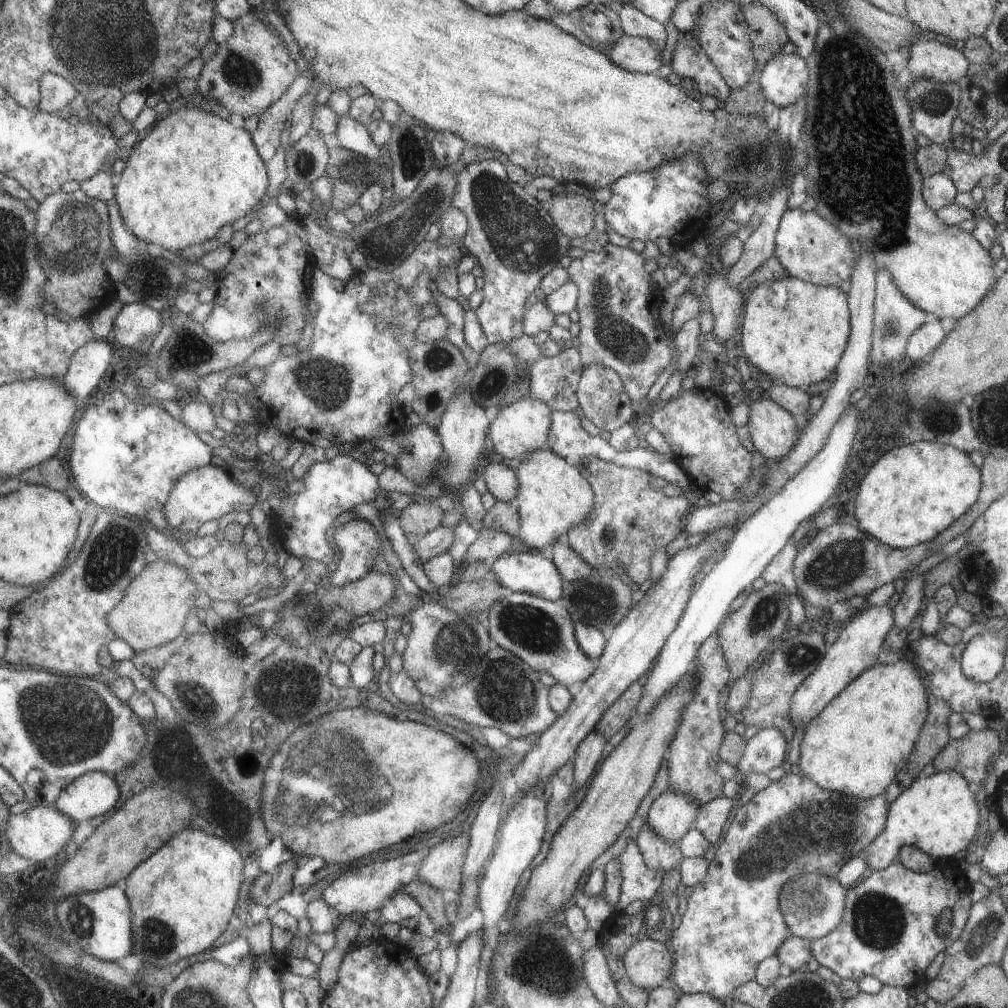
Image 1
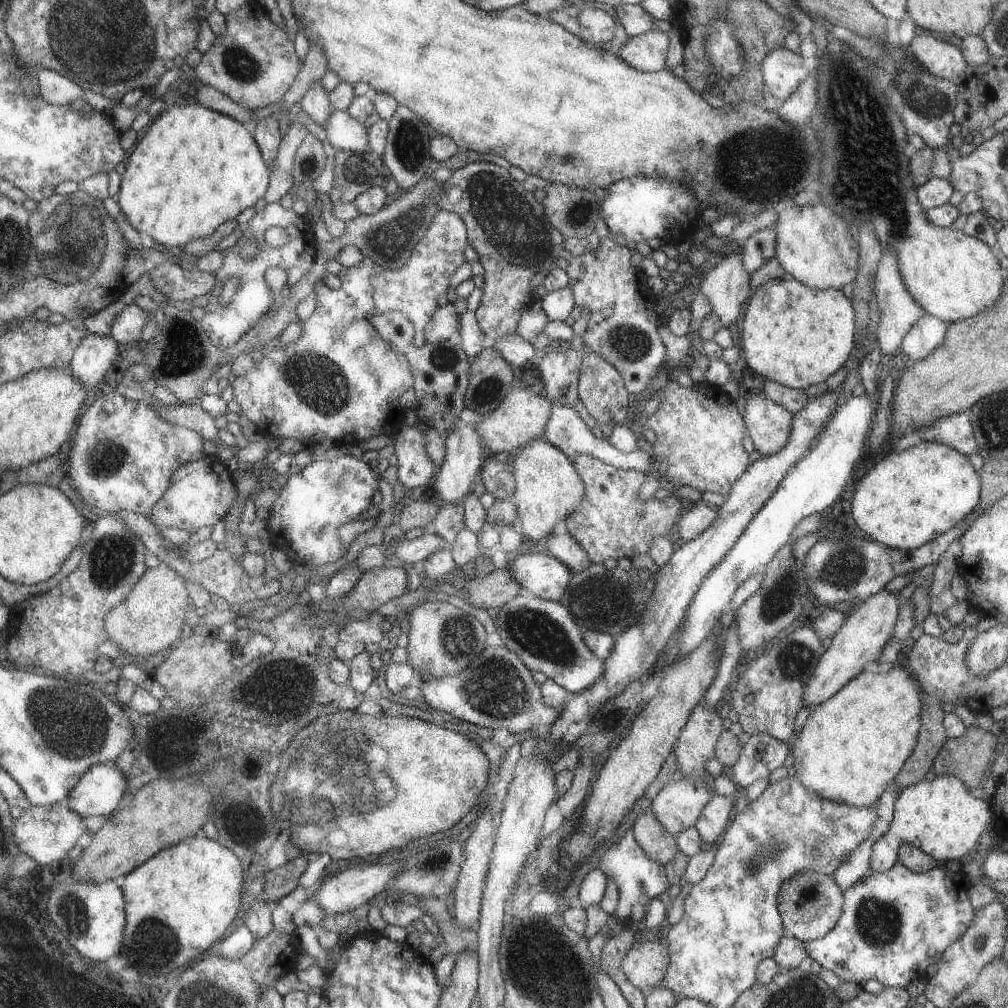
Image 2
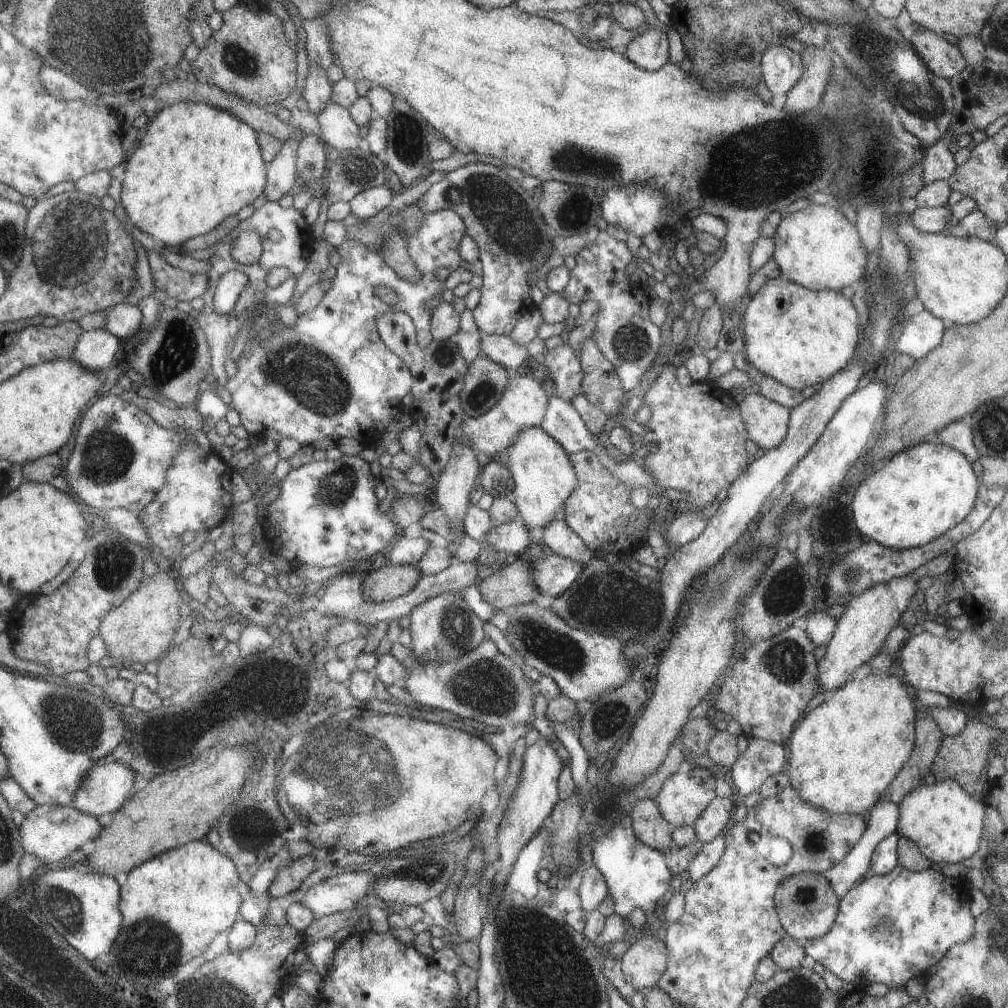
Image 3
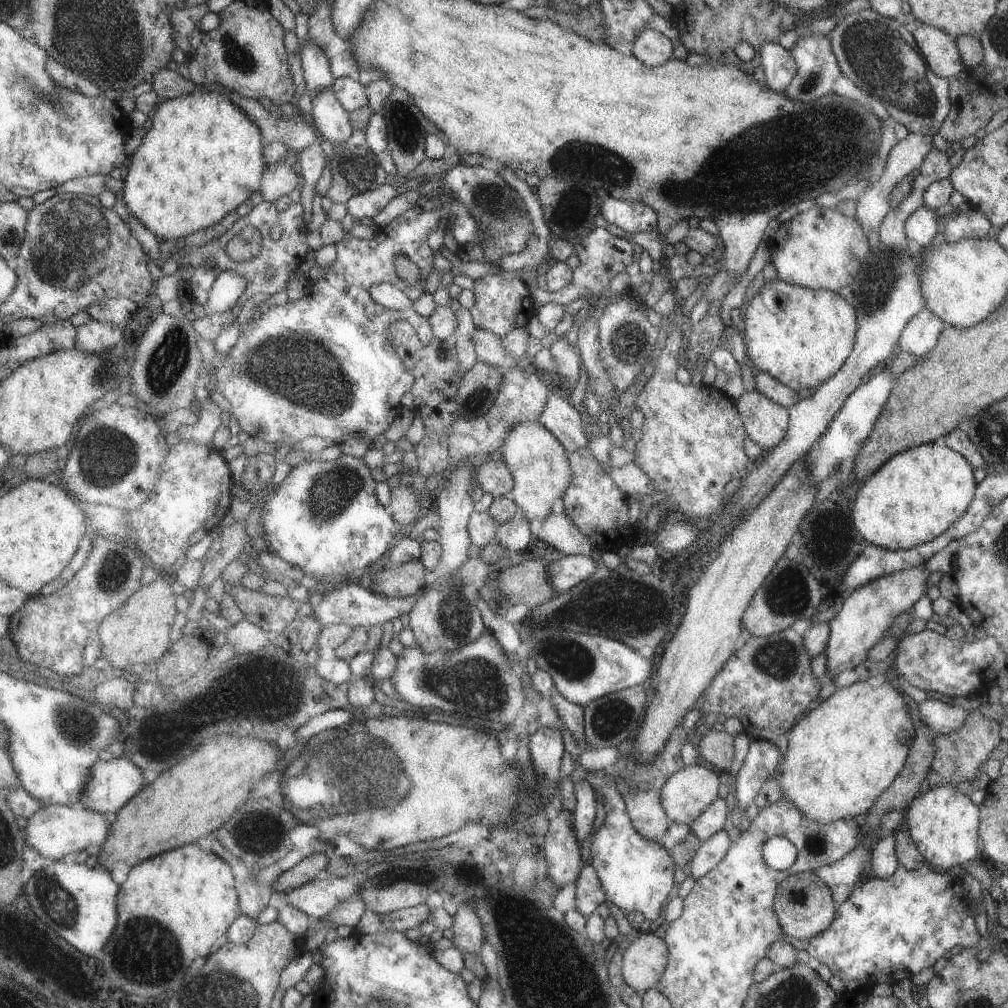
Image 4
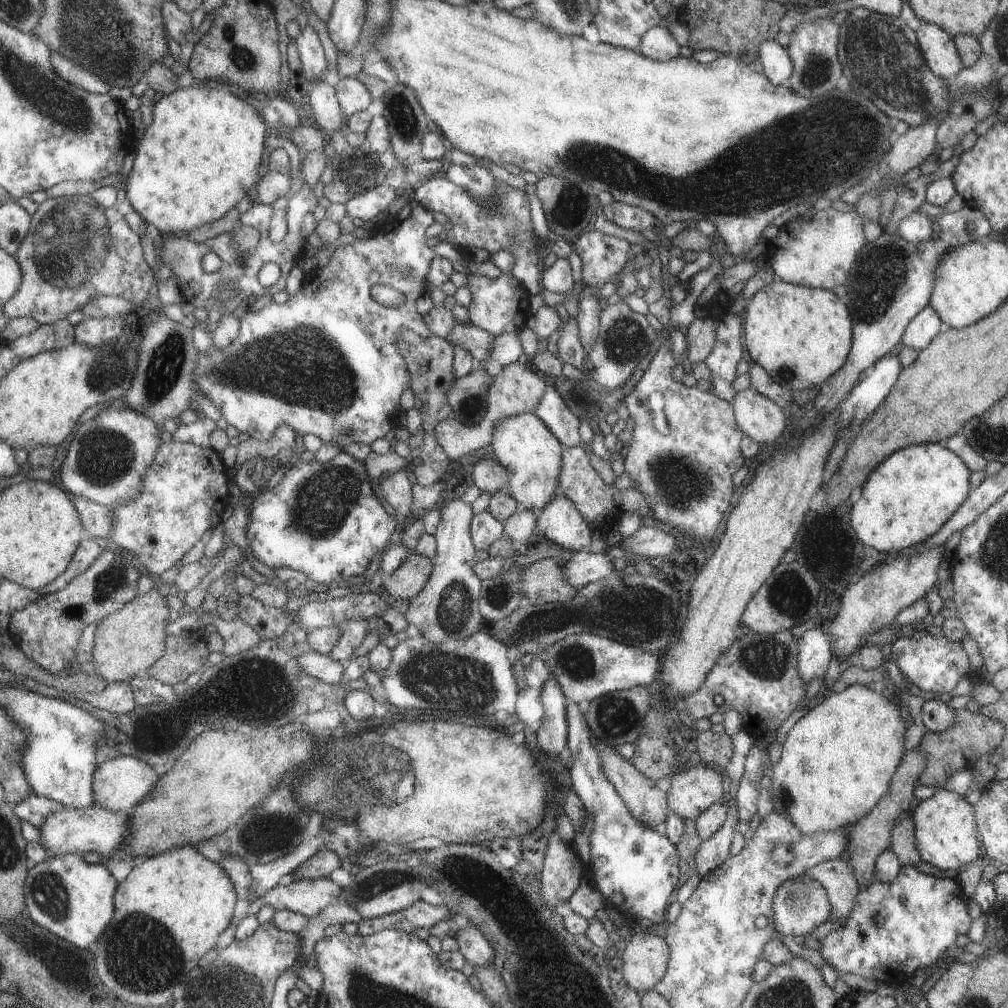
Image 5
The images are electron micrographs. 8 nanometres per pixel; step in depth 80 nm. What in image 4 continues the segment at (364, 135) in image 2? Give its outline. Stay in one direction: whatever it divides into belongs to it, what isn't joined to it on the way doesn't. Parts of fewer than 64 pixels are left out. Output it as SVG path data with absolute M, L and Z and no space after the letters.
M325 89L311 99L314 126L321 138L331 144L349 146L349 138L353 136L355 127L350 119L350 112L339 102L332 89Z

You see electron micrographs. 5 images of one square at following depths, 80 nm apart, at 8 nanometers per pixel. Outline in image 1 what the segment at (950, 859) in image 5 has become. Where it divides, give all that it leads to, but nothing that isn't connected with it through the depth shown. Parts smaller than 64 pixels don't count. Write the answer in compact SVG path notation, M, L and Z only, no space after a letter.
M935 771L931 776L916 776L914 780L891 802L886 809L883 831L864 849L866 866L875 871L893 863L896 853L903 846L913 846L931 859L951 858L965 854L975 838L979 825L979 808L975 802L973 787L954 771Z

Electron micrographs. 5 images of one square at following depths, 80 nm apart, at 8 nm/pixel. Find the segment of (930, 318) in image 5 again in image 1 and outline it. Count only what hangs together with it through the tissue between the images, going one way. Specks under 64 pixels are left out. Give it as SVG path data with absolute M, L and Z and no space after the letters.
M936 319L925 322L907 336L904 347L906 362L914 363L922 360L935 349L939 342L942 342L944 332L939 321Z

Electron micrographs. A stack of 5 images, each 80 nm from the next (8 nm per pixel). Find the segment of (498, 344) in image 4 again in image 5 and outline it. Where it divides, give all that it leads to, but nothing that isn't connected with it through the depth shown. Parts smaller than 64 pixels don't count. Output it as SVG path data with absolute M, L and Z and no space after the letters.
M456 323L448 338L454 346L464 346L476 359L484 364L491 352L496 335L473 324Z

